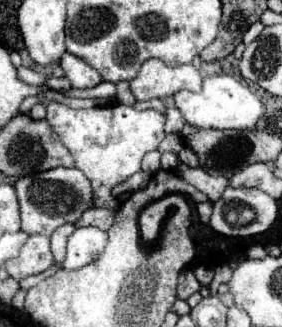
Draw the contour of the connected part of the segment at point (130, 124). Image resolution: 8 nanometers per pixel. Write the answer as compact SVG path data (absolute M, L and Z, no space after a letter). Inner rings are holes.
M57 101L47 103L45 121L59 135L63 145L71 151L75 167L81 169L93 187L93 205L117 209L119 201L111 195L113 187L129 179L133 173L141 171L141 159L147 151L157 149L165 139L165 115L147 109L137 111L129 105L107 105L93 109L71 109Z

